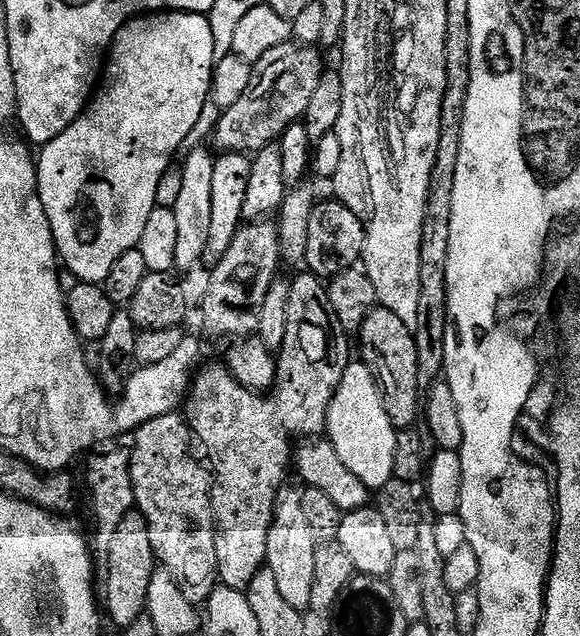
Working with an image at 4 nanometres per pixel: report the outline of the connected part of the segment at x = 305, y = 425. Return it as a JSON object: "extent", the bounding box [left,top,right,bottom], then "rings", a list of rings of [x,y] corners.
{"extent":[188,313,348,588],"rings":[[[298,313],[296,316],[296,325],[292,327],[289,331],[288,337],[286,339],[286,345],[282,347],[280,351],[280,370],[282,370],[286,374],[290,374],[286,379],[279,381],[269,392],[260,393],[257,391],[249,390],[245,386],[242,385],[241,382],[238,381],[237,378],[234,377],[233,374],[230,373],[229,369],[225,365],[222,366],[206,366],[203,365],[201,367],[200,373],[197,375],[196,381],[193,383],[192,389],[188,394],[188,406],[190,402],[190,414],[188,413],[188,421],[191,427],[196,428],[196,434],[203,438],[206,441],[206,446],[208,449],[214,453],[214,462],[218,465],[218,478],[216,474],[216,490],[217,490],[217,498],[216,498],[216,530],[217,530],[217,538],[216,538],[216,570],[219,570],[222,573],[221,581],[225,583],[225,585],[233,586],[235,588],[246,588],[249,587],[251,580],[253,580],[258,571],[263,569],[267,565],[268,562],[268,547],[270,545],[270,532],[273,526],[273,515],[274,509],[276,506],[276,492],[280,488],[280,484],[283,482],[286,476],[286,470],[288,468],[288,462],[290,466],[290,459],[292,456],[291,449],[288,450],[287,446],[282,443],[282,435],[286,433],[288,434],[302,434],[306,436],[313,435],[313,430],[318,426],[318,418],[314,414],[322,414],[325,415],[327,413],[328,407],[331,405],[332,398],[329,393],[321,394],[322,390],[322,378],[317,374],[316,371],[313,370],[314,362],[310,358],[338,358],[342,353],[346,350],[346,337],[348,337],[348,331],[345,326],[343,326],[342,321],[339,320],[337,316],[331,317],[330,322],[330,338],[326,338],[326,334],[321,330],[318,326],[309,326],[306,323],[306,314]]]}

